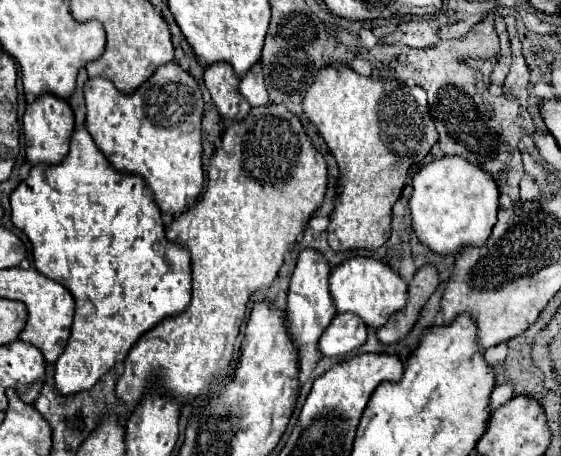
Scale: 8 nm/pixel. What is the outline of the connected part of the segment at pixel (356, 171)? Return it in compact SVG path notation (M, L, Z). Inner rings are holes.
M343 64L339 68L327 66L317 76L303 100L305 116L315 124L317 132L327 142L341 168L341 192L331 214L331 224L327 228L329 246L335 252L367 248L377 250L389 240L391 234L391 210L401 190L405 186L409 168L413 162L425 160L431 146L437 142L437 130L429 116L427 92L421 86L407 86L401 80L367 78L357 74L351 66Z

